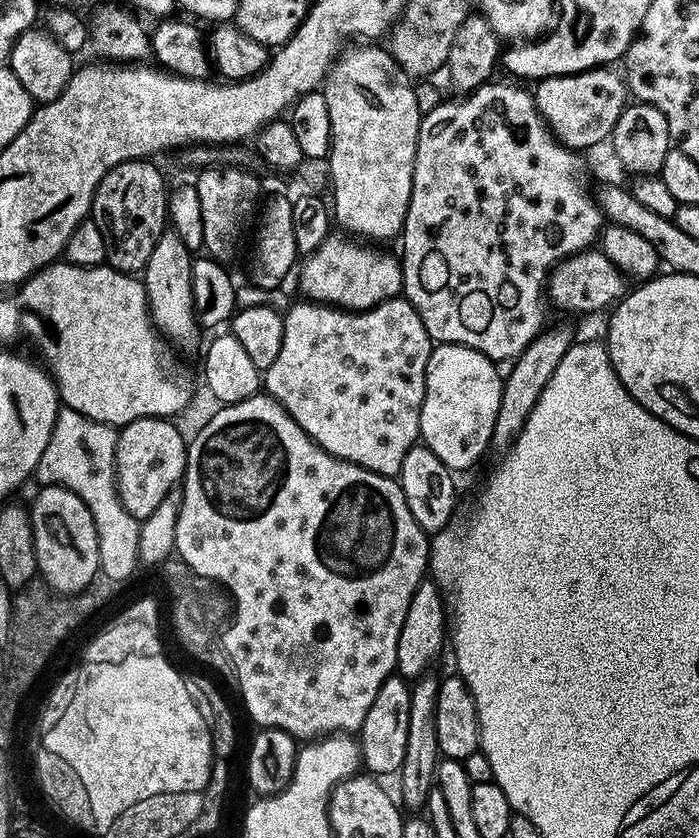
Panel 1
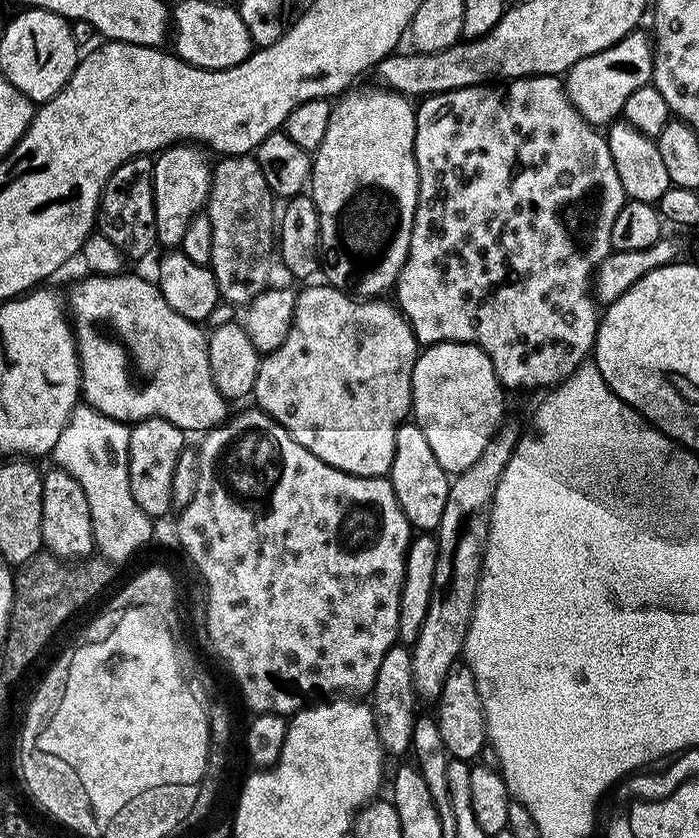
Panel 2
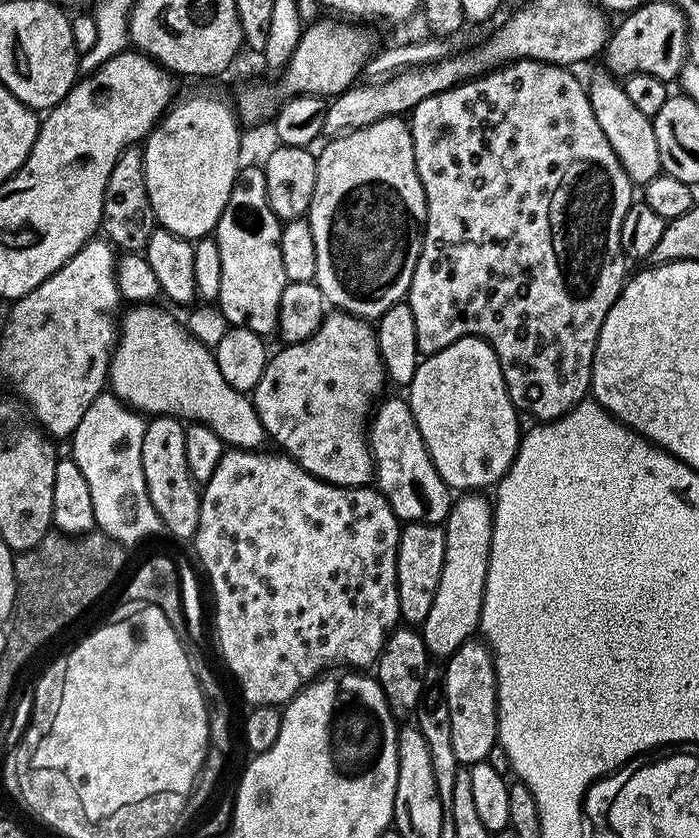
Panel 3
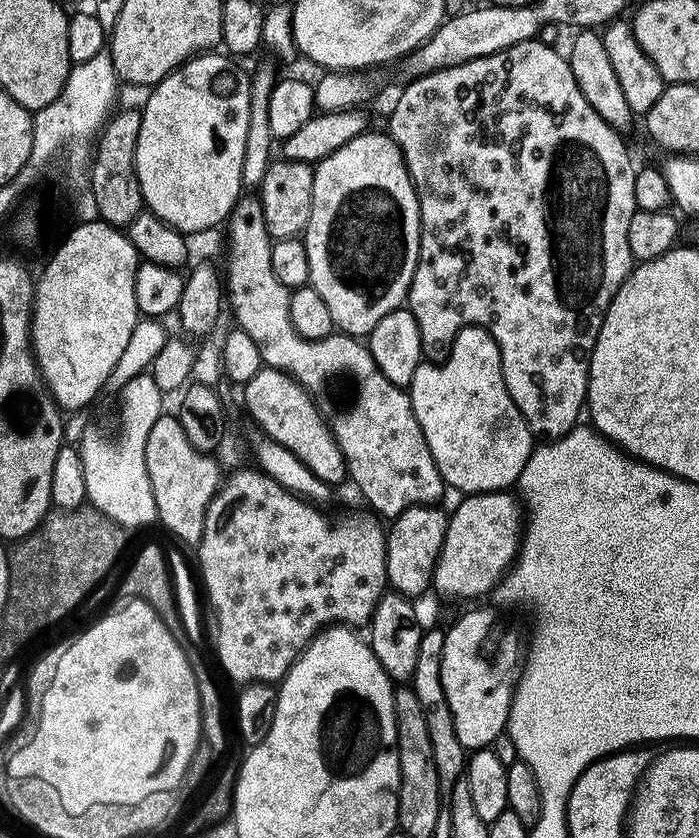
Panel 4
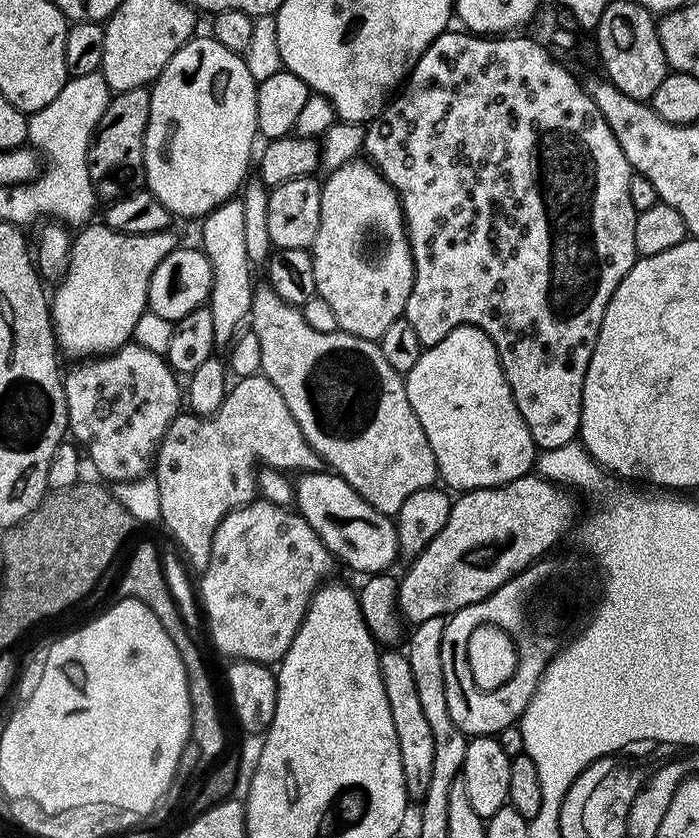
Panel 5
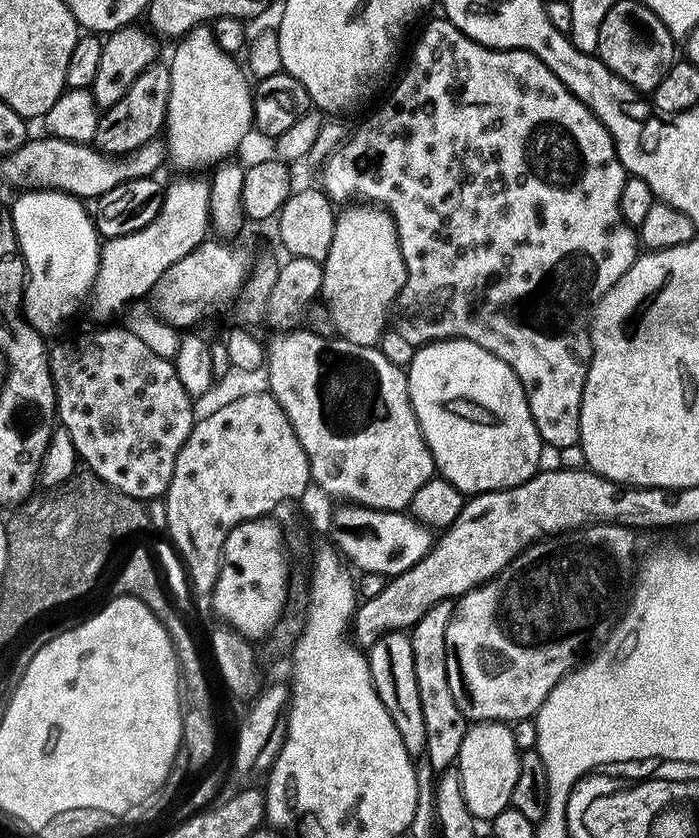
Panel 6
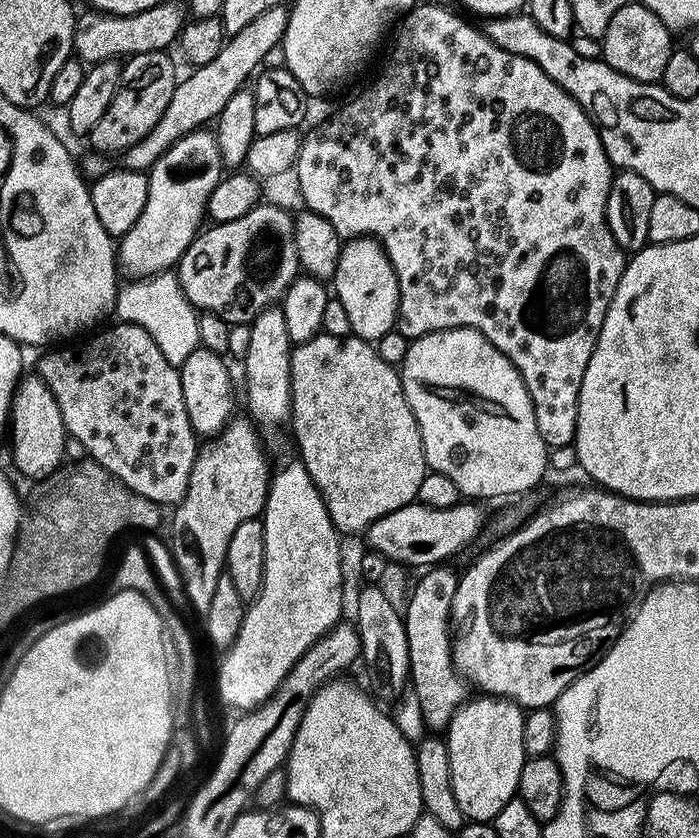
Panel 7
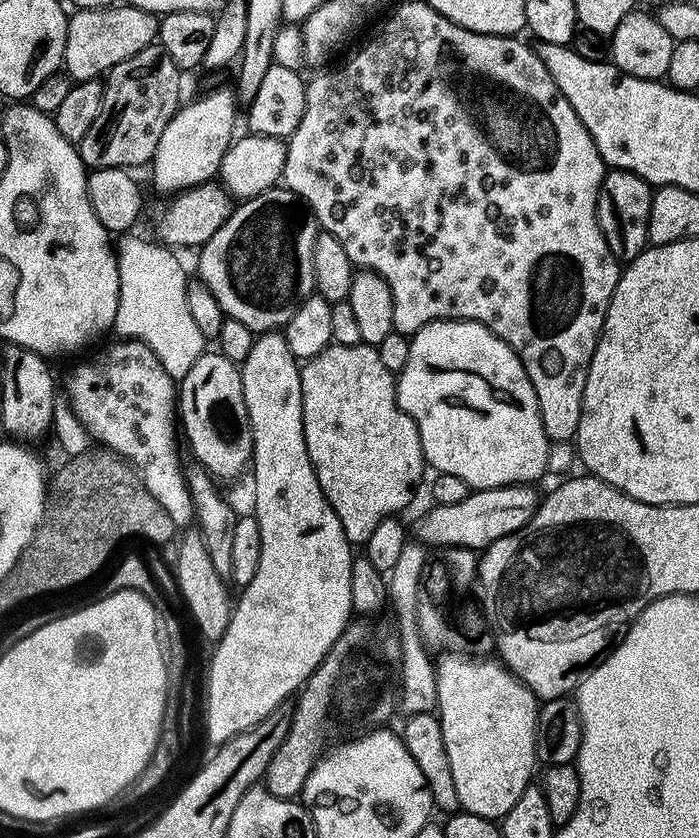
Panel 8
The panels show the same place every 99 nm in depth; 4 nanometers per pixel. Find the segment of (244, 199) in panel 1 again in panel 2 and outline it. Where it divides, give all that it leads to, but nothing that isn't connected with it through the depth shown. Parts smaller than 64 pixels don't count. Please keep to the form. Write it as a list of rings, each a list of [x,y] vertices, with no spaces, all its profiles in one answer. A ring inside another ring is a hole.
[[[255,155],[224,156],[215,162],[211,169],[211,188],[208,192],[206,213],[207,227],[212,230],[211,269],[218,282],[221,301],[229,300],[232,304],[251,304],[254,294],[261,293],[269,287],[268,275],[274,264],[274,249],[278,244],[278,212],[272,209],[274,197],[266,178],[262,178],[262,166],[258,166]]]

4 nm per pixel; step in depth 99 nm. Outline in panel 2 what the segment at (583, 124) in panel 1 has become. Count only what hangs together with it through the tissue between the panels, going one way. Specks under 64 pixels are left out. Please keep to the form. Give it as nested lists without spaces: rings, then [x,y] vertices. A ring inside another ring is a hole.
[[[640,30],[632,32],[614,46],[598,54],[590,54],[590,58],[582,58],[569,68],[563,77],[564,91],[568,94],[568,100],[588,124],[593,126],[612,124],[623,113],[626,98],[630,98],[634,90],[645,87],[651,81],[654,44],[642,33]]]

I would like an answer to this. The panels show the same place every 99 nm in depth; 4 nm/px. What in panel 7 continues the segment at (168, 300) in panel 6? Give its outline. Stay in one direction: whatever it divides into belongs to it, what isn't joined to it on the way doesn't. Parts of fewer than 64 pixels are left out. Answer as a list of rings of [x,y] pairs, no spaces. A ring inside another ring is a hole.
[[[261,202],[242,218],[225,224],[213,223],[205,227],[188,247],[178,265],[180,289],[186,294],[192,307],[200,312],[219,312],[229,324],[251,324],[266,309],[279,305],[286,290],[302,269],[298,262],[298,246],[294,242],[296,222],[293,213],[276,204]]]

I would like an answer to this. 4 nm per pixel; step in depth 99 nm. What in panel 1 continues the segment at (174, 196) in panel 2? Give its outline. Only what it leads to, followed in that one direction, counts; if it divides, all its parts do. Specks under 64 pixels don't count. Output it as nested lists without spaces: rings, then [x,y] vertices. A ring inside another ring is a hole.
[[[171,230],[160,233],[154,246],[154,254],[146,262],[142,273],[144,292],[148,296],[148,310],[152,313],[152,323],[169,341],[188,344],[198,333],[196,314],[192,311],[192,291],[190,290],[190,270],[193,253]]]

